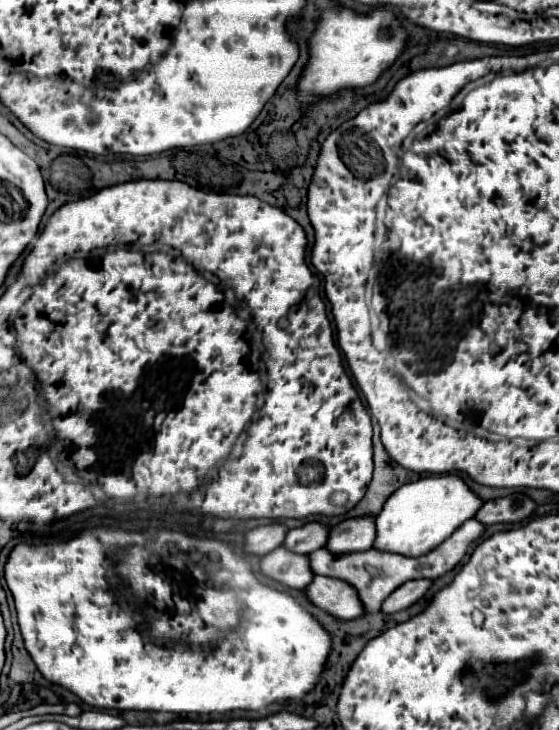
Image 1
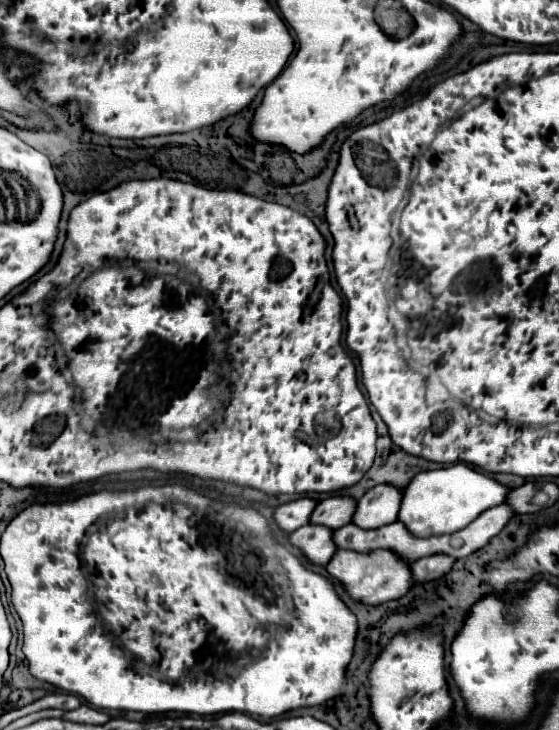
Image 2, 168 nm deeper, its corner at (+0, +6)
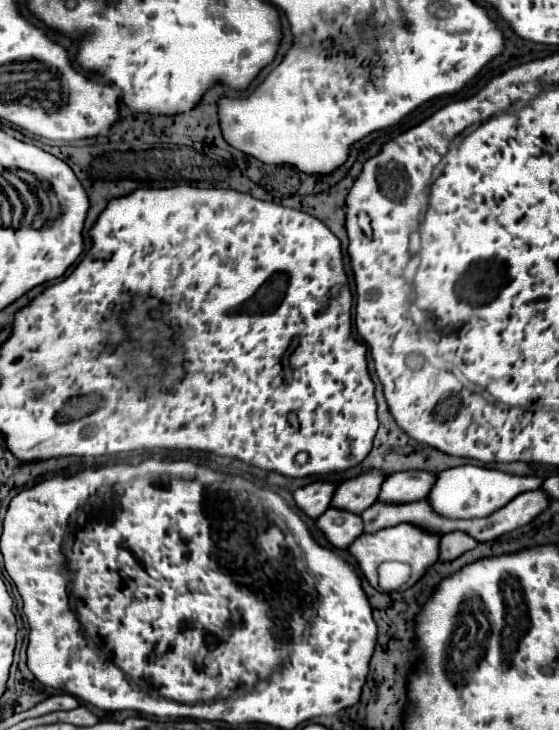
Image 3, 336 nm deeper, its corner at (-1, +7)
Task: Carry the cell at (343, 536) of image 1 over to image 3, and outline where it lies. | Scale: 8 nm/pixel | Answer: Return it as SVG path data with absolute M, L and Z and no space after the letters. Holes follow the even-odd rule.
M403 471L399 475L387 475L387 479L381 485L377 503L405 505L421 501L429 495L433 481L435 475L427 471Z

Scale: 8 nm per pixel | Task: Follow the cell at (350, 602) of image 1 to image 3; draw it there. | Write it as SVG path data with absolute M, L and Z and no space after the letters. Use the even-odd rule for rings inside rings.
M401 523L397 527L387 527L383 531L377 531L375 535L361 535L361 537L357 537L351 543L349 553L357 561L357 567L365 575L365 579L369 581L369 585L375 587L375 589L379 589L377 587L377 567L383 561L401 561L401 563L411 565L411 577L409 577L409 581L399 587L399 591L407 591L437 561L437 547L439 547L439 537L437 535L431 535L431 533L423 531L423 529L417 529L413 525L407 525L407 523Z

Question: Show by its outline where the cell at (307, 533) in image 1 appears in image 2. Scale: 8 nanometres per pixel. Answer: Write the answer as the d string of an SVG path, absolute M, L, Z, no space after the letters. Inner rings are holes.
M330 496L316 506L316 510L310 516L310 522L338 530L342 528L342 524L348 524L352 520L354 512L356 500L350 500L350 496Z

